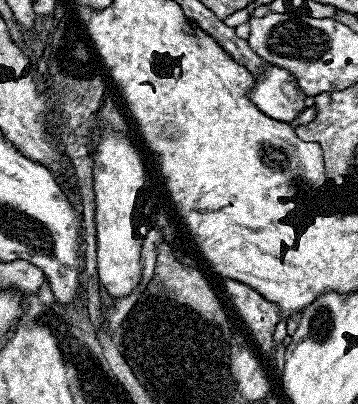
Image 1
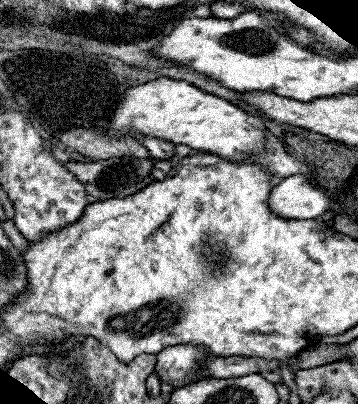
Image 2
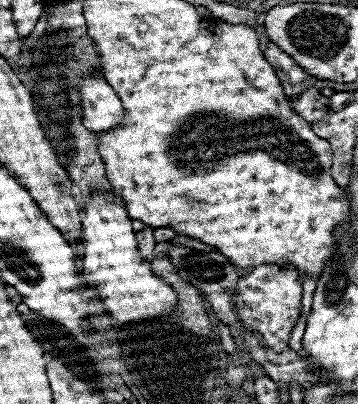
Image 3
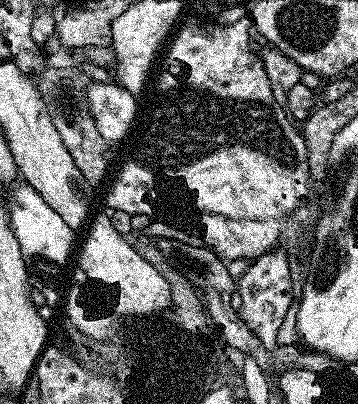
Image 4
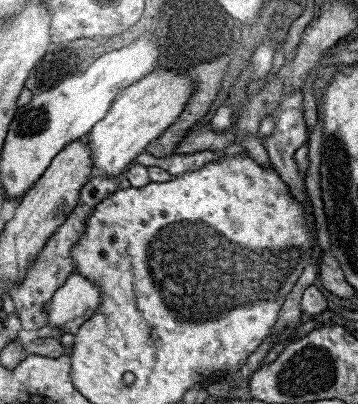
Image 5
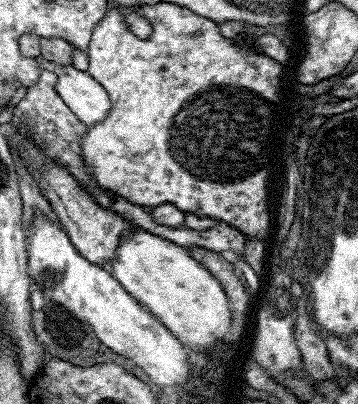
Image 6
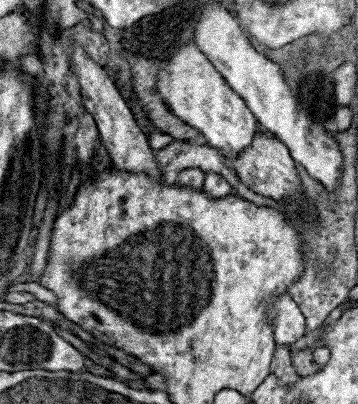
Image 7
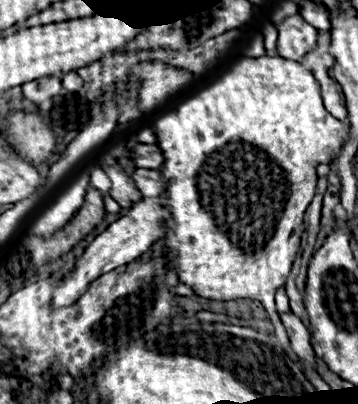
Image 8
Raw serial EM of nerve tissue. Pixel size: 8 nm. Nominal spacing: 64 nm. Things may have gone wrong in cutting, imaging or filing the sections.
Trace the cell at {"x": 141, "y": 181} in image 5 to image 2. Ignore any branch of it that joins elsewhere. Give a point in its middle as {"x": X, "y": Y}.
{"x": 160, "y": 150}

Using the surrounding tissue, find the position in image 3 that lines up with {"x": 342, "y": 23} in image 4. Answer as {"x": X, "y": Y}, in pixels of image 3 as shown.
{"x": 354, "y": 37}

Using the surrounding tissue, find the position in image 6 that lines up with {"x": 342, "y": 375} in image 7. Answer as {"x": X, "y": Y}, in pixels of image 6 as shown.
{"x": 5, "y": 32}

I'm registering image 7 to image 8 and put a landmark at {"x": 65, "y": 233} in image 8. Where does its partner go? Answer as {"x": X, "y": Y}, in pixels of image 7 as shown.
{"x": 147, "y": 96}

